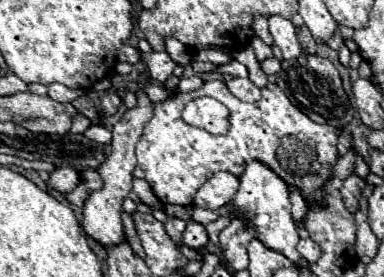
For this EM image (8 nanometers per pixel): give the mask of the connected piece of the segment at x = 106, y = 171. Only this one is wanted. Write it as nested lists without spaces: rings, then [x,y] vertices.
[[[145,76],[139,78],[139,90],[137,90],[137,108],[127,110],[123,118],[113,128],[113,142],[111,142],[111,154],[107,160],[97,168],[103,180],[103,188],[89,194],[83,206],[83,228],[89,236],[99,240],[103,246],[113,246],[123,240],[123,224],[121,224],[121,206],[123,200],[131,194],[131,182],[133,182],[133,170],[135,170],[135,144],[139,142],[139,136],[143,134],[143,128],[147,120],[151,118],[151,100],[145,96],[143,88],[147,86]]]

